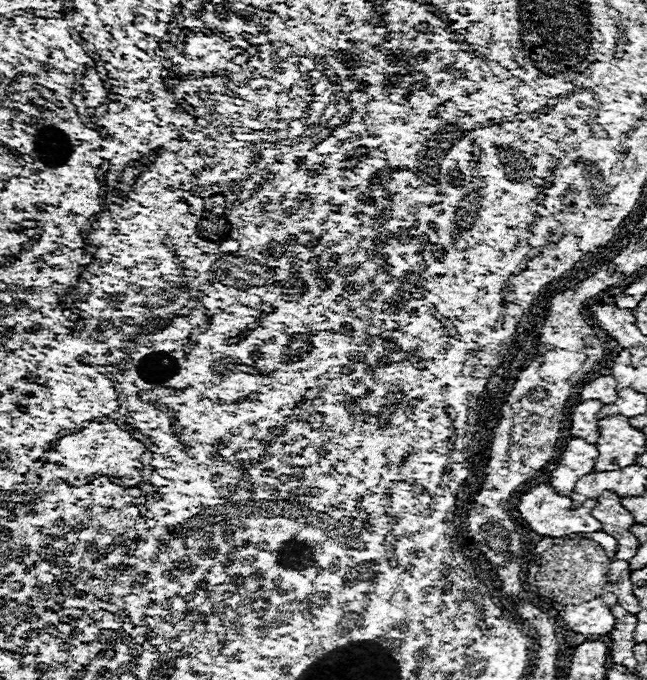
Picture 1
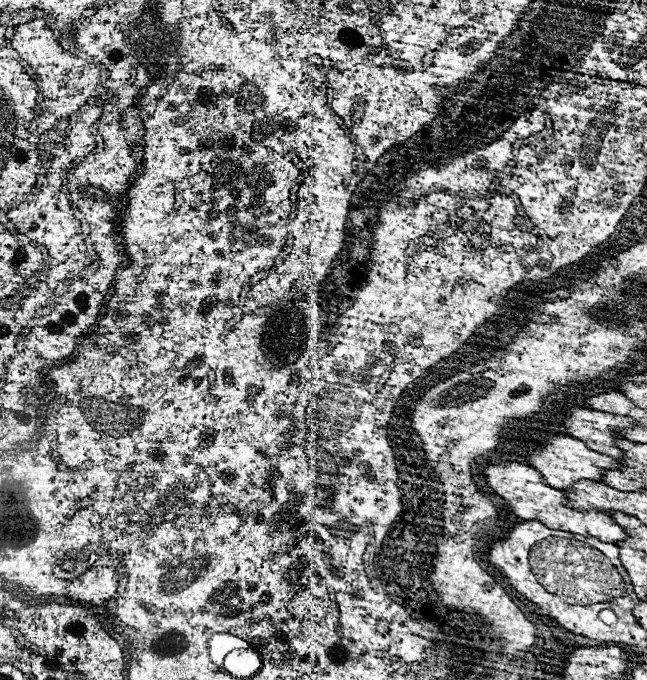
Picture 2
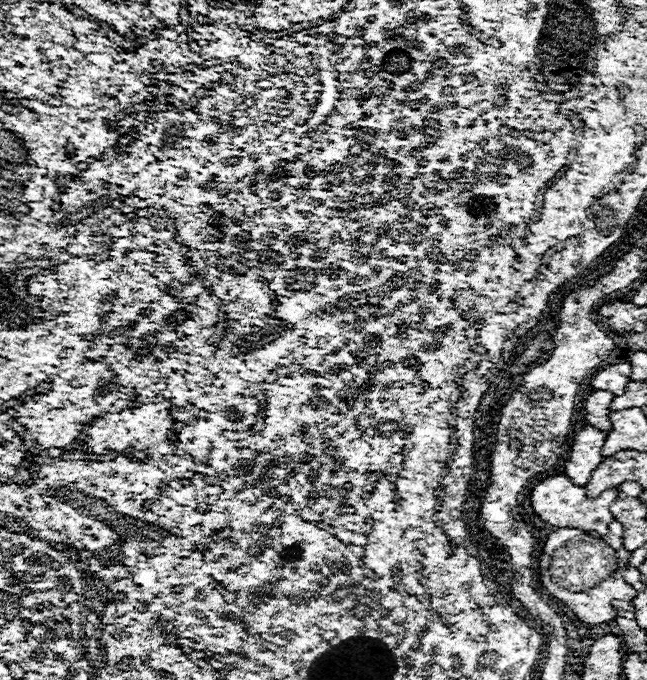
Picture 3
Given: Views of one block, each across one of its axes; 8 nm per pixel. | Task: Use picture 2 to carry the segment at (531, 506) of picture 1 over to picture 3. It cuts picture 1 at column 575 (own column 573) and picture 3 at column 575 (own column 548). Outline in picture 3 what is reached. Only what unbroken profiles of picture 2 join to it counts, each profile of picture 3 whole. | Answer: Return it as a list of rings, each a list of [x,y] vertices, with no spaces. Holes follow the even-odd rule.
[[[566,476],[546,478],[530,492],[532,510],[540,516],[542,522],[554,528],[580,528],[584,532],[596,530],[598,534],[606,534],[608,524],[614,520],[610,514],[610,506],[614,500],[616,500],[616,490],[606,490],[604,494],[600,494],[600,498],[586,498],[584,486],[582,488],[572,486],[572,482]]]

